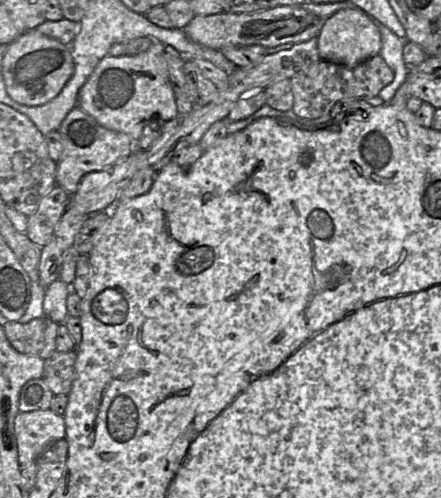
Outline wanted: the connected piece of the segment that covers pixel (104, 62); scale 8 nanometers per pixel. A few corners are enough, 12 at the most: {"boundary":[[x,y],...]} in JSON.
{"boundary":[[159,42],[107,54],[77,106],[133,141],[177,115]]}

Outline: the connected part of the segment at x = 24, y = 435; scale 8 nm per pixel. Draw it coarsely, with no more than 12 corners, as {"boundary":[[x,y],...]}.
{"boundary":[[50,409],[14,421],[20,467],[65,439],[64,417]]}

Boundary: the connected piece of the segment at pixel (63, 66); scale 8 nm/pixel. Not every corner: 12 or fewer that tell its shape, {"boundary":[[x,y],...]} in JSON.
{"boundary":[[36,29],[4,54],[8,95],[27,106],[59,94],[71,45]]}

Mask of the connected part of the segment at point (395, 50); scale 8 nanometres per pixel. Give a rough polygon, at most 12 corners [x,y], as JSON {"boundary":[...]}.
{"boundary":[[376,21],[382,39],[380,55],[394,74],[378,94],[389,102],[406,80],[406,40]]}

